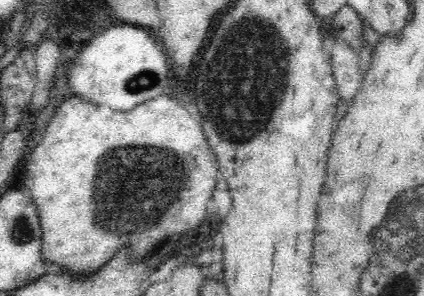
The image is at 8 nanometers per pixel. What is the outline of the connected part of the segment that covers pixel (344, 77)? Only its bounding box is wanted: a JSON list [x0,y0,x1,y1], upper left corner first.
[330,38,362,106]

